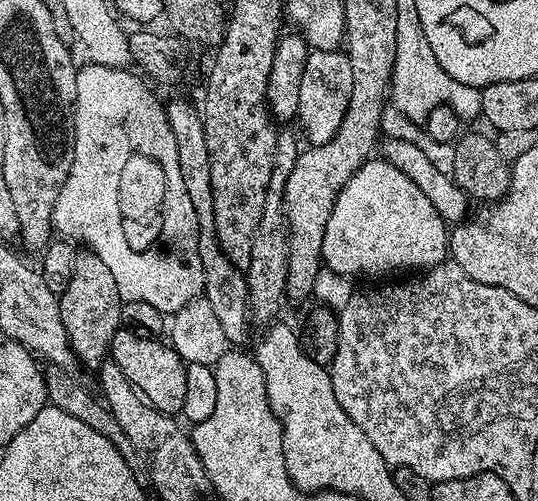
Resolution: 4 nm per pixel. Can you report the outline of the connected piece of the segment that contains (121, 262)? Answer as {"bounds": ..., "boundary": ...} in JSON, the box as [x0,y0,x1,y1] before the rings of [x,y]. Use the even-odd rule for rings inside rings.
{"bounds":[53,64,205,316],"boundary":[[[85,64],[85,67],[82,65],[78,69],[73,101],[73,159],[71,170],[67,172],[67,180],[63,180],[63,188],[59,188],[59,196],[55,200],[53,229],[62,239],[72,240],[92,250],[95,256],[99,256],[99,260],[103,260],[103,264],[107,264],[111,277],[115,280],[115,288],[119,288],[122,302],[143,300],[143,304],[151,304],[151,308],[159,308],[161,314],[172,316],[176,310],[183,308],[183,304],[187,304],[193,298],[202,297],[205,282],[197,282],[193,270],[181,270],[181,266],[175,260],[159,262],[157,258],[153,262],[147,262],[135,256],[135,254],[149,254],[149,250],[153,250],[149,212],[143,214],[145,226],[139,226],[139,222],[135,222],[133,226],[125,226],[125,220],[121,218],[123,210],[117,200],[121,196],[127,198],[127,192],[117,194],[117,182],[121,180],[123,168],[129,162],[127,154],[137,150],[165,160],[165,156],[157,152],[177,147],[175,134],[171,132],[171,124],[165,115],[165,106],[157,103],[156,96],[148,90],[150,87],[140,77],[137,79],[131,71],[132,69],[129,68],[115,70],[110,66],[92,64]],[[163,140],[169,142],[167,148],[161,148]]]}

